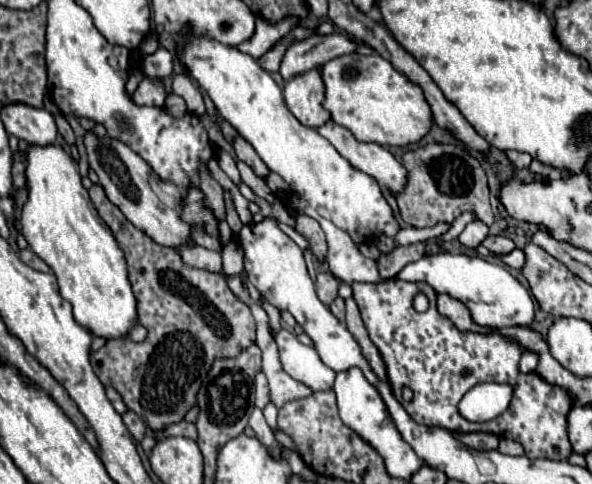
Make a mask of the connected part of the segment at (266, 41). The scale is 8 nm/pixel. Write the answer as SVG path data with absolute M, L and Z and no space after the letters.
M285 17L283 21L279 21L279 23L275 23L275 25L271 25L269 21L265 21L265 19L257 19L257 29L255 29L255 35L249 39L249 41L245 41L245 43L241 43L241 45L237 45L237 49L241 51L241 53L247 53L247 55L255 55L255 57L261 57L273 43L277 43L283 35L287 35L289 33L289 29L295 25L297 21L295 19L289 19L289 17Z

